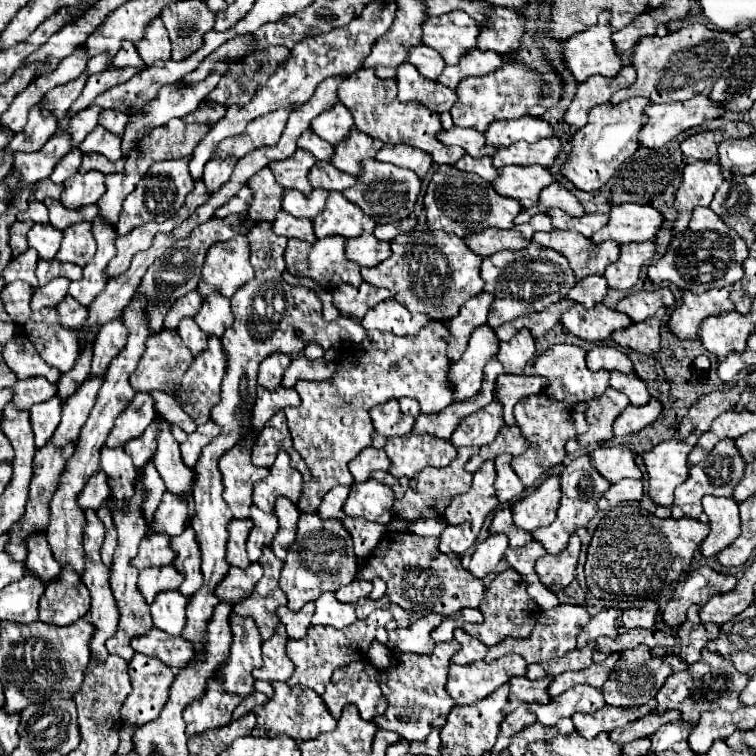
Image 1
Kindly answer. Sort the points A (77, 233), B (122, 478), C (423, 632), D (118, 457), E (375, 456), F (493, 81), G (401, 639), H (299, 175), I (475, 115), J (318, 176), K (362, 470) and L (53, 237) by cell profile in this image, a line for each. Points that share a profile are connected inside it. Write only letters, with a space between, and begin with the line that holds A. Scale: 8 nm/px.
A
B D
C G
E K
F I
H
J
L

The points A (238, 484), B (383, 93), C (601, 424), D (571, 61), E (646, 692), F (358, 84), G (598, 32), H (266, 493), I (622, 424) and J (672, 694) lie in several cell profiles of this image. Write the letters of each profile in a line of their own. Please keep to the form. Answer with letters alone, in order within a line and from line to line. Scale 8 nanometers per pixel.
A
B F
C
D G
E
H
I
J

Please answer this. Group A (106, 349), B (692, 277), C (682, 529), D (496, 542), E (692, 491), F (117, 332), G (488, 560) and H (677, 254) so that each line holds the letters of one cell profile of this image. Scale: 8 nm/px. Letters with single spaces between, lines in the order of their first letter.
A F
B H
C
D G
E

